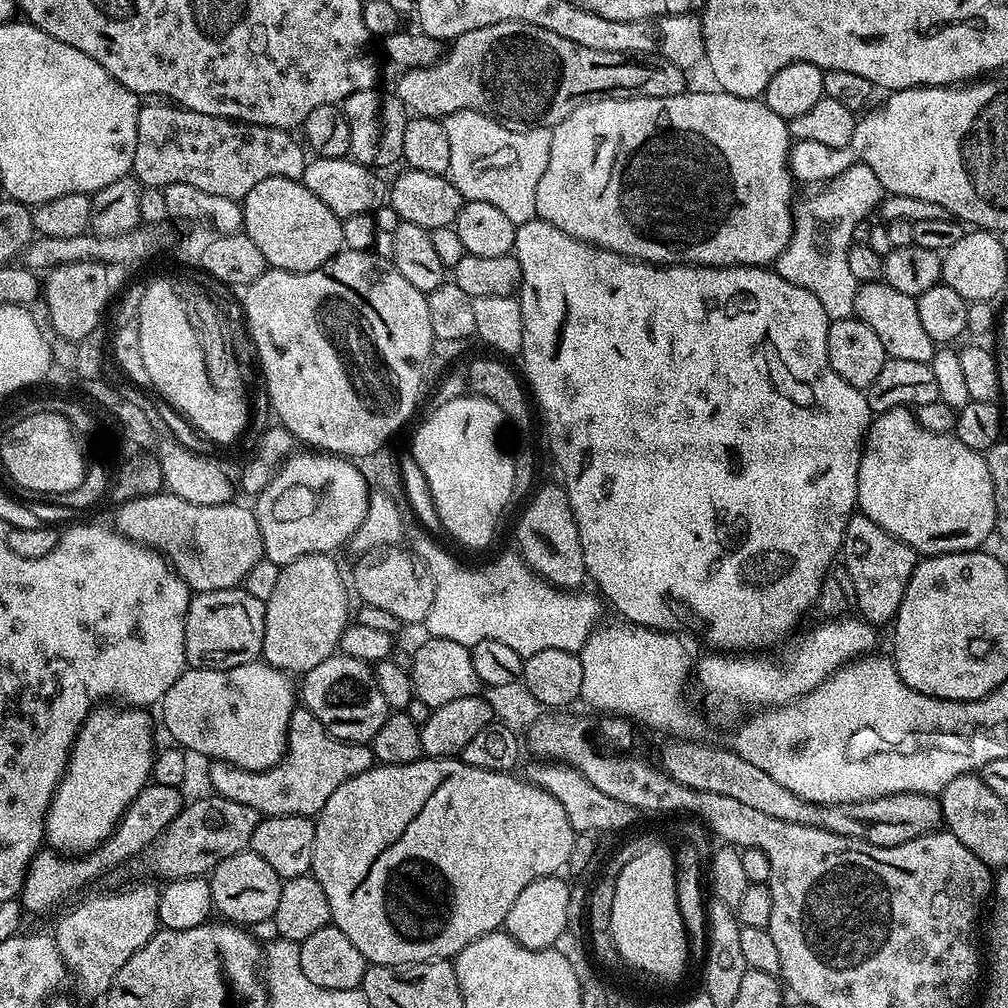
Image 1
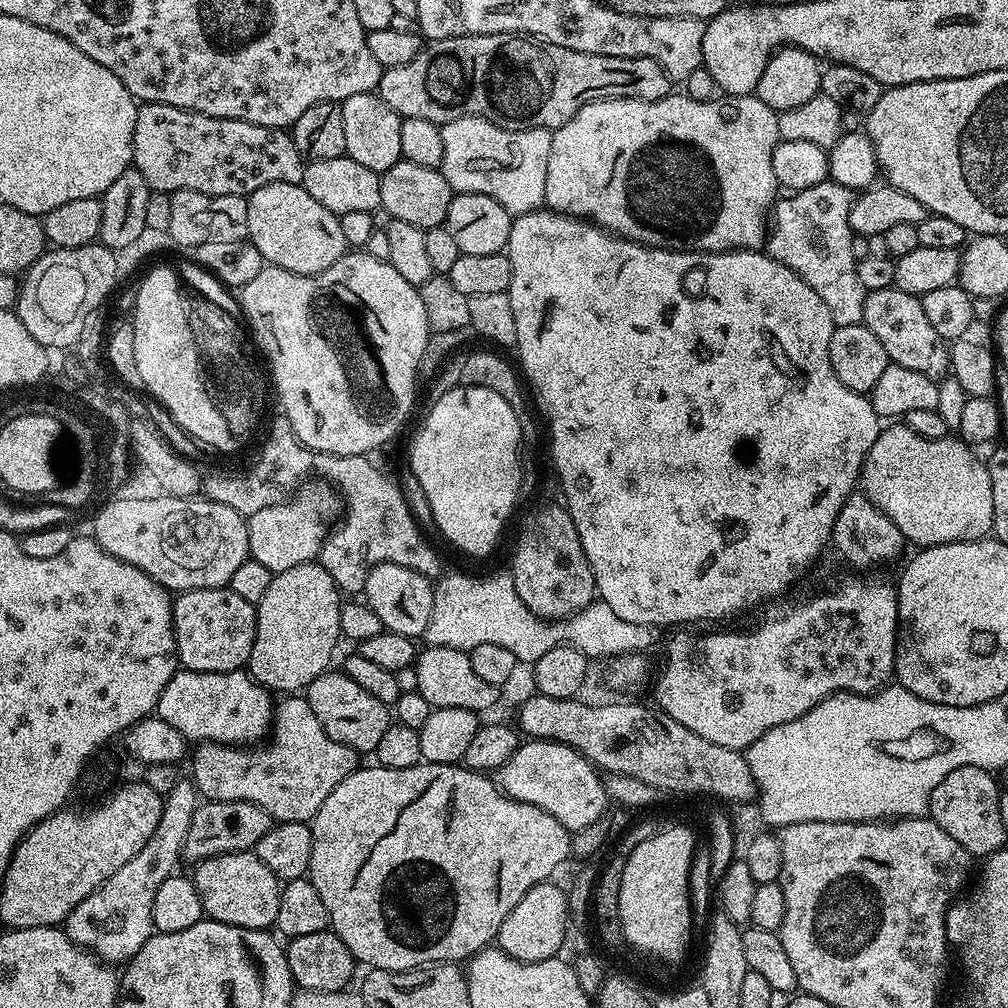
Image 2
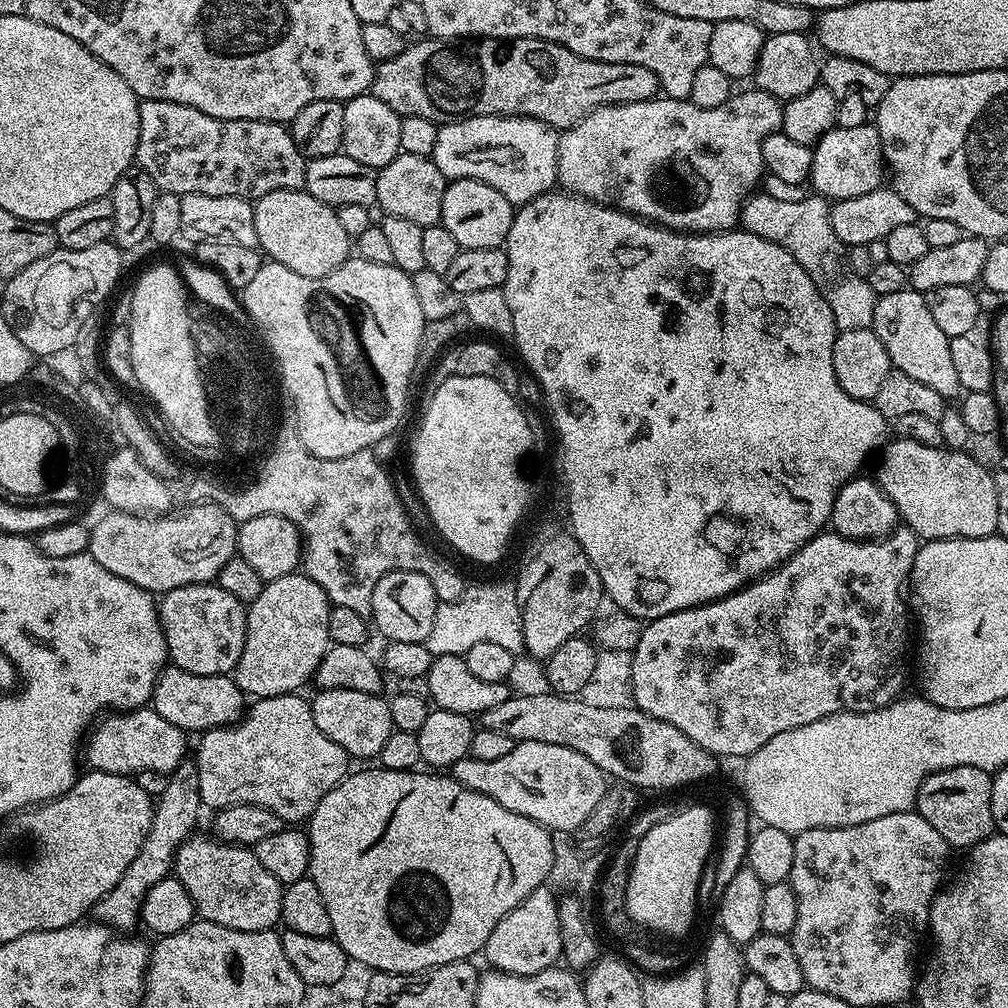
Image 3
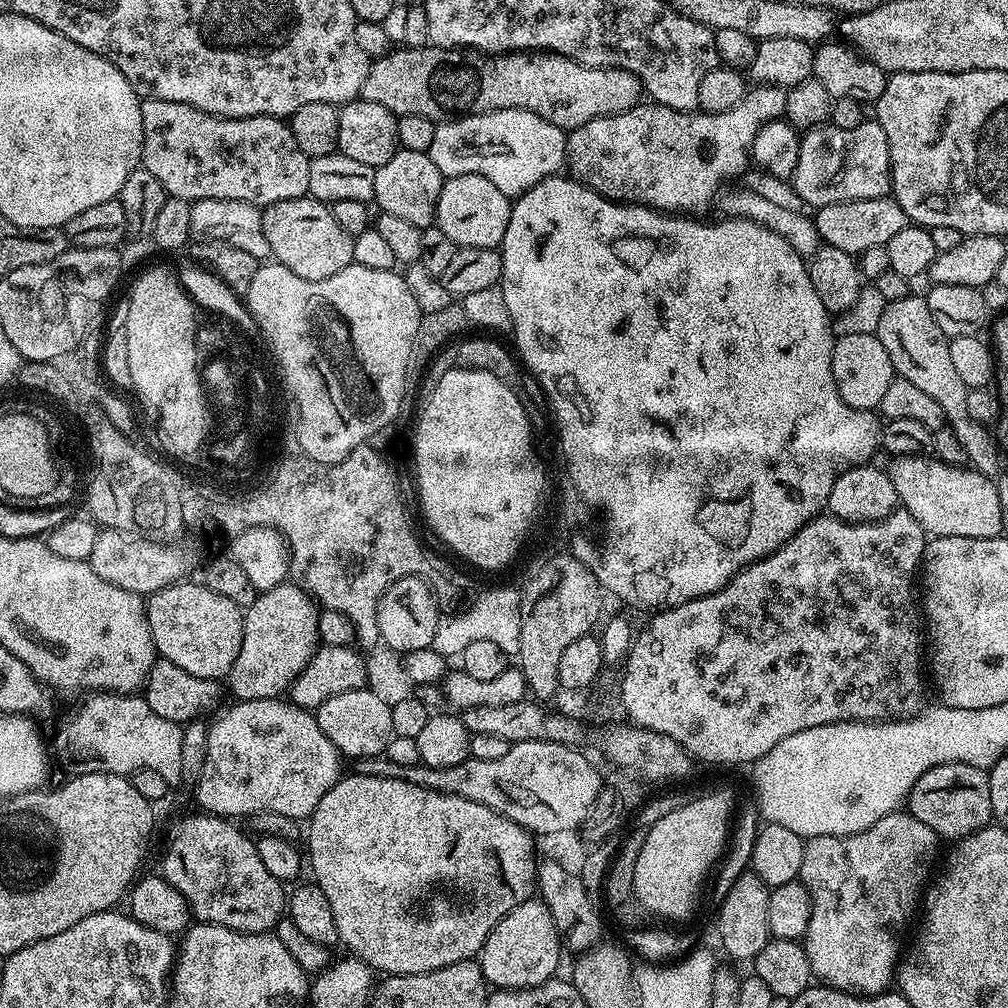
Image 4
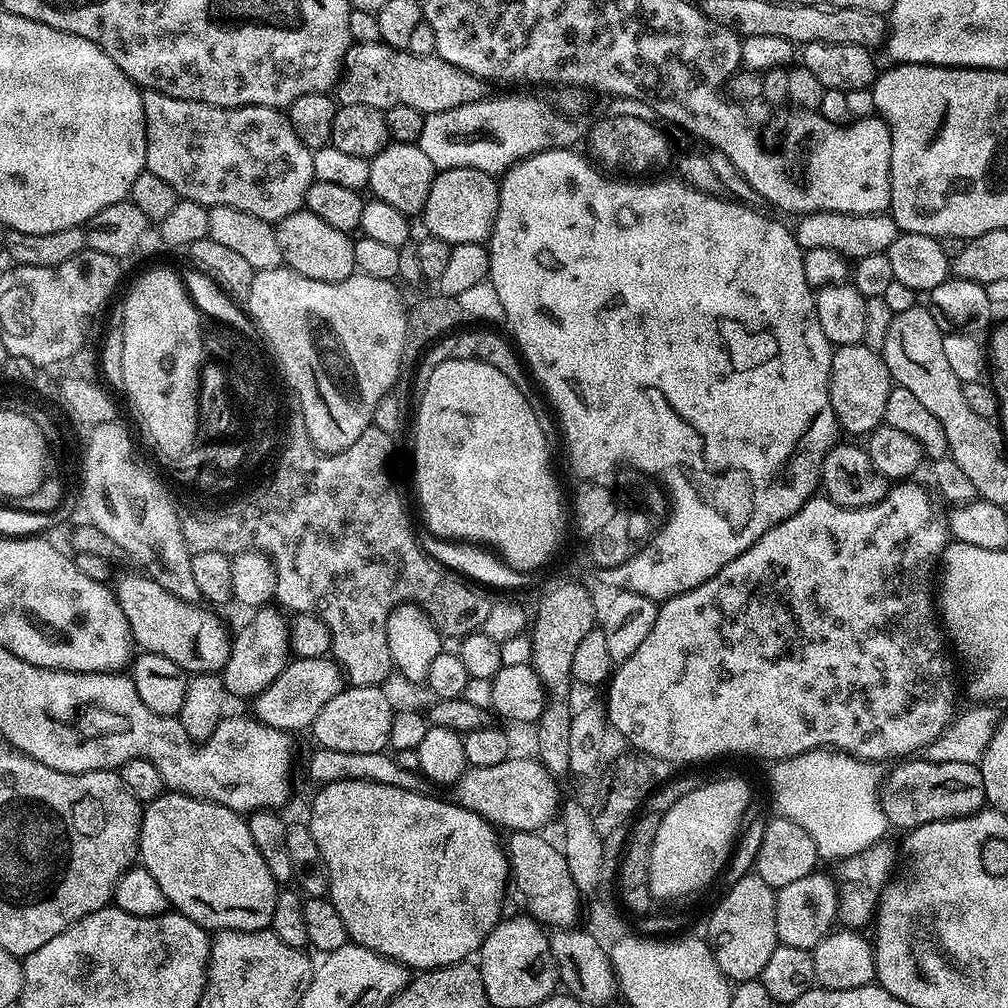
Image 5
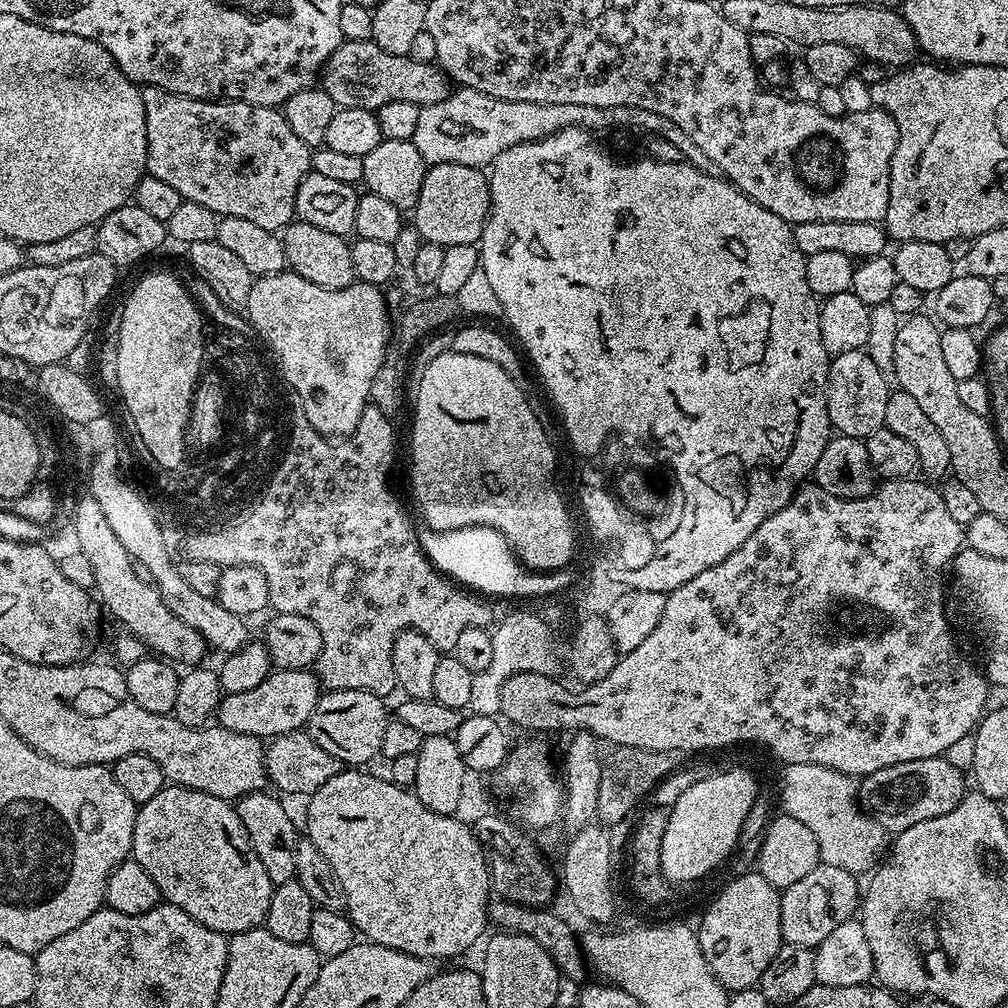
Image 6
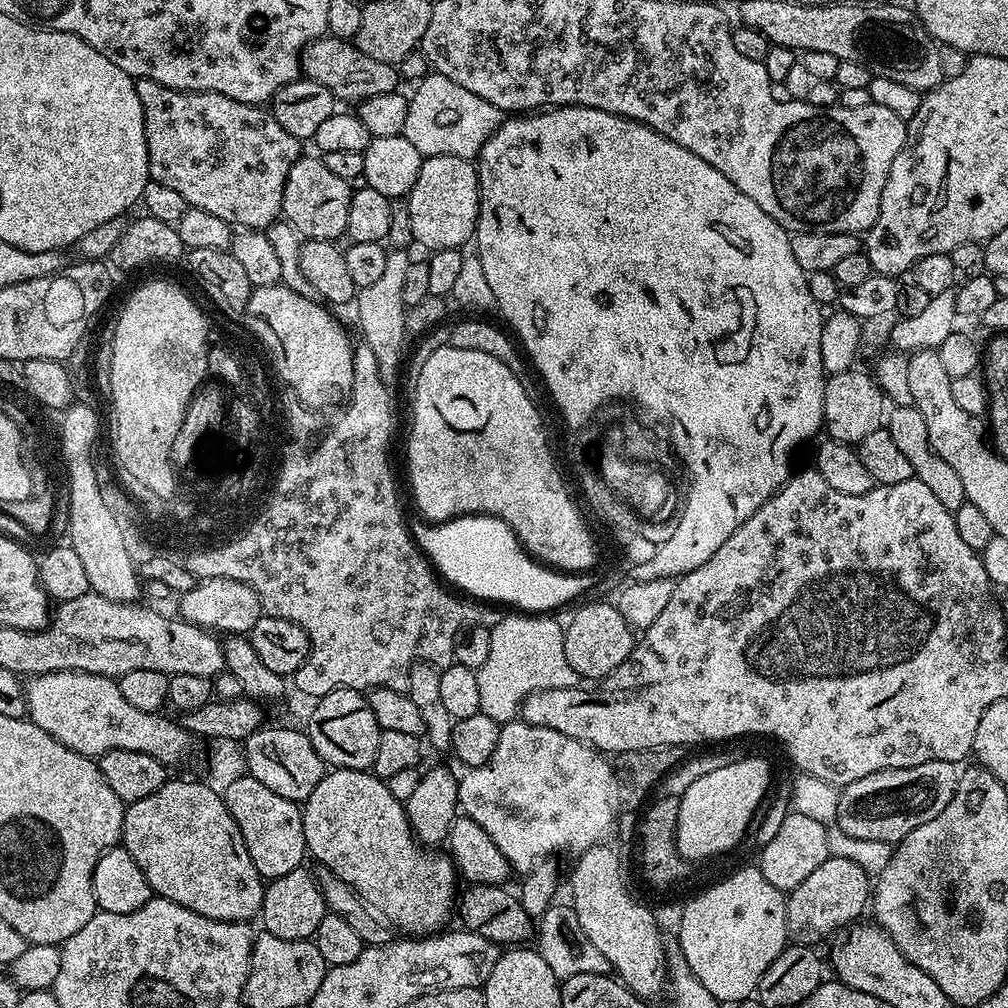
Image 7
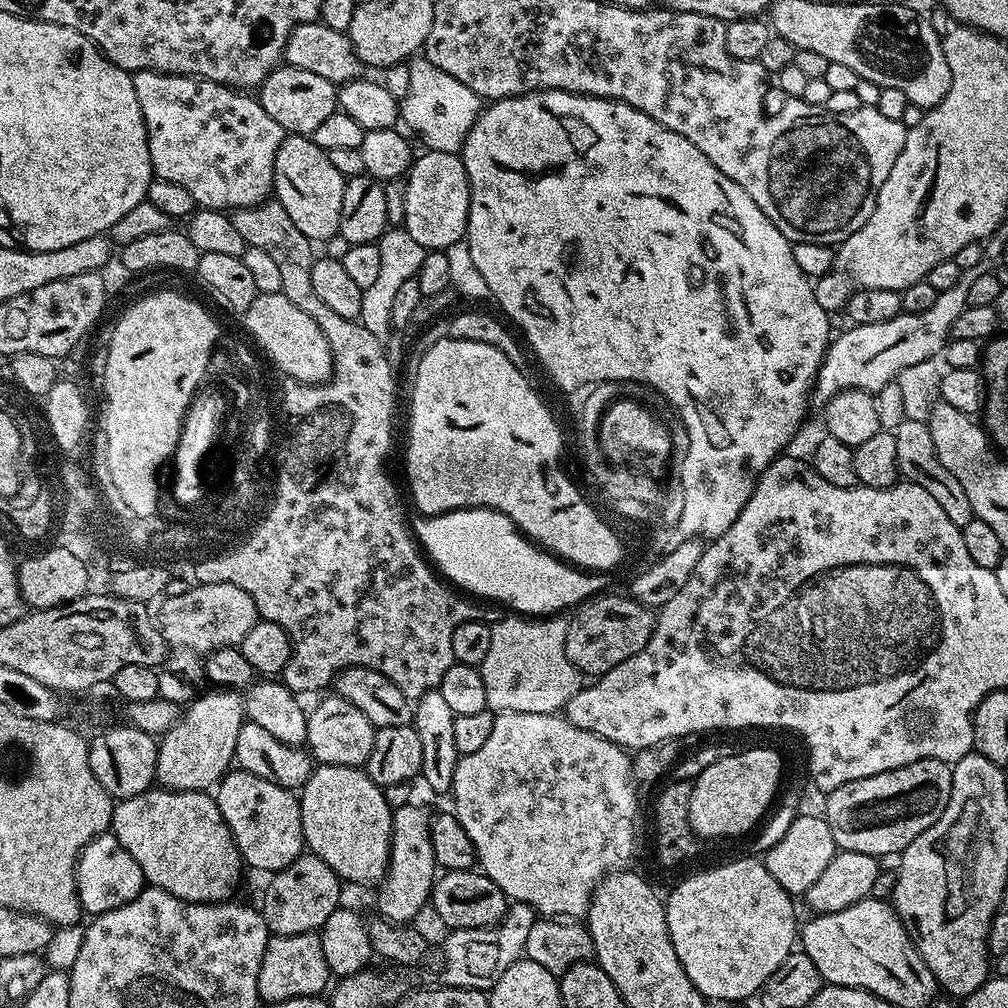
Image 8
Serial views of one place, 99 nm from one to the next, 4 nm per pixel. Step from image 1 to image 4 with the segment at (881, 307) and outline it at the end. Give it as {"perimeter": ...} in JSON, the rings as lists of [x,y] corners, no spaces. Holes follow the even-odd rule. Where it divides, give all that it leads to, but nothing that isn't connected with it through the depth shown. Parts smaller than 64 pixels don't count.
{"perimeter":[[[910,294],[906,298],[898,298],[898,302],[890,302],[886,310],[882,310],[882,318],[878,321],[875,335],[882,342],[882,346],[886,346],[886,354],[890,354],[893,373],[906,378],[906,382],[919,386],[929,398],[938,402],[938,406],[942,406],[947,427],[952,429],[954,438],[962,442],[968,464],[983,476],[995,477],[1002,468],[1002,453],[995,435],[985,425],[976,424],[970,418],[966,407],[966,394],[969,389],[956,372],[950,359],[950,338],[940,329],[938,322],[934,322],[934,314],[930,314],[927,299],[923,295]]]}

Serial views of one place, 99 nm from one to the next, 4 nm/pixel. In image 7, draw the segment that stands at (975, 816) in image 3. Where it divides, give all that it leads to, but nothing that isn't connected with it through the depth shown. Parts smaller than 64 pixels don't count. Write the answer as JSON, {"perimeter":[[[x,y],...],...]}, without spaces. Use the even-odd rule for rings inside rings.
{"perimeter":[[[937,760],[922,762],[922,766],[887,768],[866,774],[866,778],[858,778],[858,782],[850,782],[839,789],[836,824],[846,836],[895,846],[910,830],[926,826],[926,822],[938,818],[938,814],[950,806],[957,779],[957,765]]]}

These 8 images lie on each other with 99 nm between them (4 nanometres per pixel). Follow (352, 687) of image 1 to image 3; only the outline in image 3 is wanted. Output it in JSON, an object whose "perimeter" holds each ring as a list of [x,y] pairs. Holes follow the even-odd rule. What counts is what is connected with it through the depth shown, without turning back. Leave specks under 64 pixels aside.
{"perimeter":[[[321,688],[315,693],[316,697],[311,697],[310,703],[314,722],[330,742],[338,742],[342,750],[346,750],[349,757],[372,756],[379,757],[382,746],[386,743],[386,738],[394,731],[390,710],[388,709],[388,700],[383,695],[375,696],[374,694],[362,694],[362,690],[346,690],[345,688]]]}

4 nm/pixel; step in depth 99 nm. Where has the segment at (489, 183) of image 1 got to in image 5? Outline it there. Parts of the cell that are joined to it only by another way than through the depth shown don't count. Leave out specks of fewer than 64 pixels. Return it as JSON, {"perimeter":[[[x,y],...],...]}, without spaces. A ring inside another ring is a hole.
{"perimeter":[[[504,96],[501,100],[485,98],[458,106],[454,110],[429,112],[425,115],[418,141],[422,154],[430,158],[437,170],[473,168],[503,174],[509,168],[539,152],[555,148],[577,147],[582,128],[571,115],[550,108],[528,96]]]}

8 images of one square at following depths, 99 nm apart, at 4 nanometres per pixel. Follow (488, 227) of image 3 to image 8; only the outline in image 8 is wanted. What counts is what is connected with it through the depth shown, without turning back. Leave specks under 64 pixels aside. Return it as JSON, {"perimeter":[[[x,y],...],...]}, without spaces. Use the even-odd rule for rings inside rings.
{"perimeter":[[[424,150],[413,159],[412,167],[406,173],[406,183],[404,189],[406,190],[406,218],[404,219],[402,227],[410,234],[410,238],[415,238],[418,241],[418,246],[422,246],[426,250],[443,250],[454,246],[454,242],[465,239],[468,231],[468,215],[470,214],[470,182],[466,174],[466,166],[463,159],[454,152],[434,152],[431,150]]]}

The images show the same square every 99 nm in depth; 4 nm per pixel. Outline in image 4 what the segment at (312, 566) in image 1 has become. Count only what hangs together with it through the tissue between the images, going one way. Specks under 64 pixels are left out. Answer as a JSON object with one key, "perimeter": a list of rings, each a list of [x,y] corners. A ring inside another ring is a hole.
{"perimeter":[[[285,582],[274,586],[274,590],[266,590],[257,595],[256,601],[244,613],[244,629],[242,630],[242,650],[238,650],[238,658],[234,658],[234,666],[230,666],[226,677],[226,688],[241,700],[275,700],[283,697],[291,689],[294,678],[310,662],[320,644],[318,634],[318,605],[307,592],[297,584]]]}

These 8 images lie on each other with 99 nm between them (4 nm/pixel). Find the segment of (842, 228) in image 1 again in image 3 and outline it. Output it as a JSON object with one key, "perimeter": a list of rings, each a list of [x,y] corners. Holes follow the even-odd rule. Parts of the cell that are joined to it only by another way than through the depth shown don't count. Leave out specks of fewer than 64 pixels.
{"perimeter":[[[753,194],[740,209],[740,221],[749,232],[758,234],[778,246],[782,246],[817,282],[824,280],[822,291],[832,307],[834,322],[840,332],[871,328],[874,306],[878,297],[870,290],[867,279],[860,276],[844,276],[835,280],[840,268],[840,239],[834,234],[832,209],[829,201],[819,194],[807,194],[801,200],[783,200],[780,196]]]}

